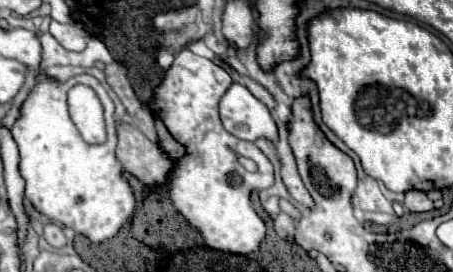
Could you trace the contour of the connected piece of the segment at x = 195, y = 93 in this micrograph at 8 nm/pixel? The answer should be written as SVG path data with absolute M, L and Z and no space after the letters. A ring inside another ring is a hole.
M186 46L176 54L172 66L164 74L164 80L156 86L152 100L148 100L144 108L154 112L154 126L164 144L170 140L170 134L174 140L178 136L186 138L186 144L178 146L174 156L170 154L172 172L168 198L176 210L204 236L210 248L234 254L252 254L260 248L260 242L266 236L266 224L252 208L250 194L252 190L270 188L274 184L274 168L254 142L240 140L224 130L218 118L218 100L230 84L232 76L222 66L196 56ZM238 154L252 158L256 162L256 170L248 172L238 162ZM230 174L238 174L242 182L230 184Z

